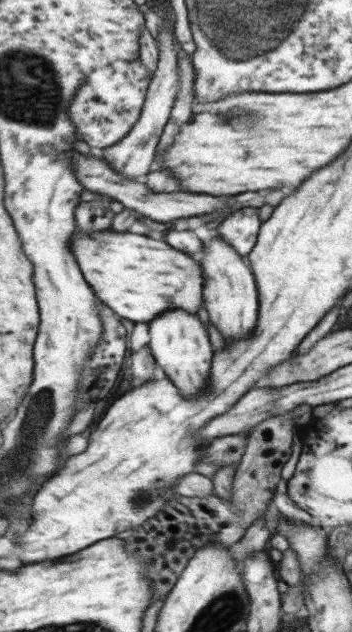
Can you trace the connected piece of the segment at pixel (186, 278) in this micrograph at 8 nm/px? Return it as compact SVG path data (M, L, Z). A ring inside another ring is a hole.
M77 229L71 250L85 270L85 278L93 282L97 298L107 304L115 314L133 322L151 322L159 312L181 308L197 312L203 304L203 276L201 266L187 254L171 248L165 242L151 240L131 232L93 232L85 234ZM77 236L77 242L75 242Z

